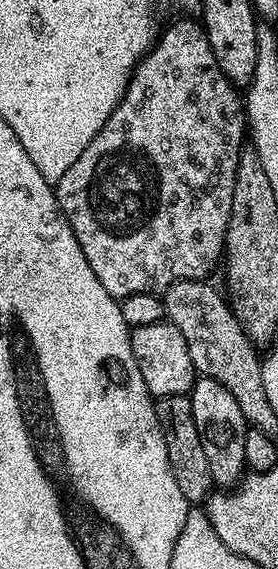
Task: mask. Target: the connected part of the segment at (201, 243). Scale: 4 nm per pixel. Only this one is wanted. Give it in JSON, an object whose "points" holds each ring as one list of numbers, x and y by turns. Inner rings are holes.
{"points":[[196,20,193,21,177,21,160,30,153,48,137,62,129,86,121,96,121,102,107,119,107,123,103,123,99,135,95,135,95,139,87,143,87,151,83,151,83,155,79,155,75,163,71,163,67,175,55,182,59,207,71,231,75,231,75,239,79,239,83,255,87,255,91,271,95,271,95,279,99,279,103,288,118,299,140,293,161,295,177,281,200,281,208,278,208,273,216,265,218,268,225,252,225,236,231,219,231,195,235,195,235,167,239,167,241,151,247,141,246,111,238,90,225,78,223,71,219,71,219,63,215,63,215,51,211,51,211,43,204,28]]}

